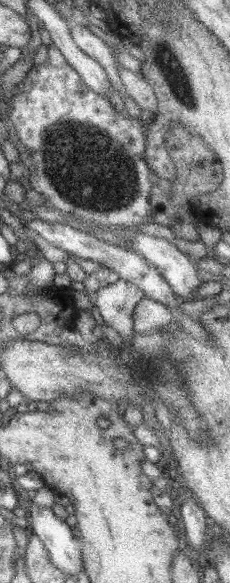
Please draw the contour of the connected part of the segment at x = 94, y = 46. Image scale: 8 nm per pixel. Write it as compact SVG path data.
M71 25L71 35L76 45L87 53L92 59L95 59L106 70L108 79L118 93L123 96L126 87L122 84L119 74L119 65L116 64L114 53L106 42L97 37L88 28L83 26Z

